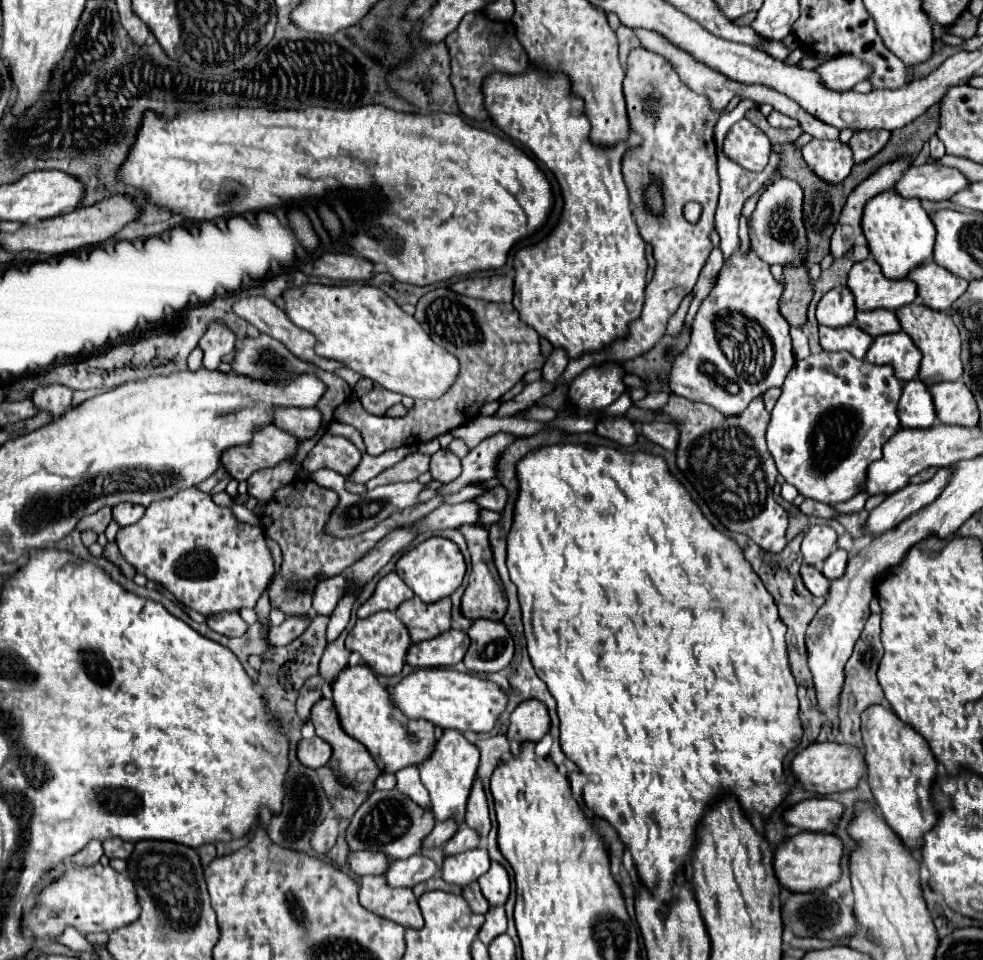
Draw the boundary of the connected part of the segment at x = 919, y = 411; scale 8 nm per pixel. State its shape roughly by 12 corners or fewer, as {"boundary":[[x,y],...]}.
{"boundary":[[920,380],[904,384],[898,418],[906,428],[936,422],[932,396]]}

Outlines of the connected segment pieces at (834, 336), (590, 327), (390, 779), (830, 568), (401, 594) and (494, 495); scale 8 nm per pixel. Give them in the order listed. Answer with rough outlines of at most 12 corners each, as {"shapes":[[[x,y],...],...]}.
{"shapes":[[[856,324],[820,326],[826,352],[864,358],[872,338]],[[490,76],[496,126],[554,172],[512,304],[570,360],[626,338],[648,262],[620,170],[562,76]],[[380,774],[374,782],[376,790],[396,786],[394,774]],[[834,550],[822,574],[836,580],[844,574],[848,564],[846,550]],[[396,572],[378,582],[358,618],[380,610],[394,612],[414,592]],[[504,486],[476,498],[482,508],[502,512],[508,490]]]}

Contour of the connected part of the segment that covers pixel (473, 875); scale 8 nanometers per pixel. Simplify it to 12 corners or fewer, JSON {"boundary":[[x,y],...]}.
{"boundary":[[486,848],[446,856],[442,878],[466,886],[490,868]]}

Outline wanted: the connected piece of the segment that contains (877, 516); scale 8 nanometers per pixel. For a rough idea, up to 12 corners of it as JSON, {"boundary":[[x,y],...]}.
{"boundary":[[942,468],[920,486],[908,484],[870,512],[872,536],[892,530],[934,502],[950,482]]}

